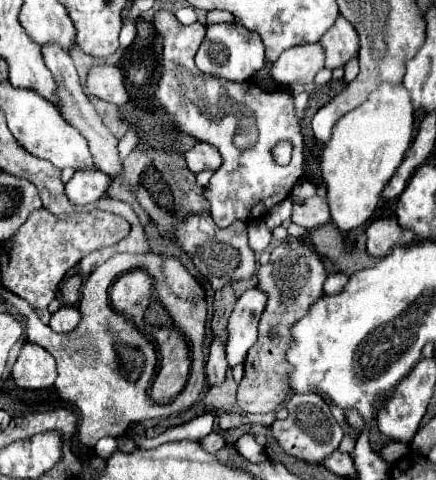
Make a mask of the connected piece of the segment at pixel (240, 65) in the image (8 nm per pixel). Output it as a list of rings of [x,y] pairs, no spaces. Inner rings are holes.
[[[235,22],[207,26],[207,36],[195,54],[195,64],[203,74],[225,78],[229,82],[247,82],[265,66],[263,42],[259,34],[253,34],[251,30],[245,30],[241,24]]]

